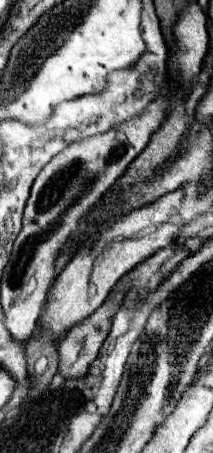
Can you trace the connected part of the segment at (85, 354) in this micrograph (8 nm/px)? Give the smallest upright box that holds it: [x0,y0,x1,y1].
[60,286,118,378]

